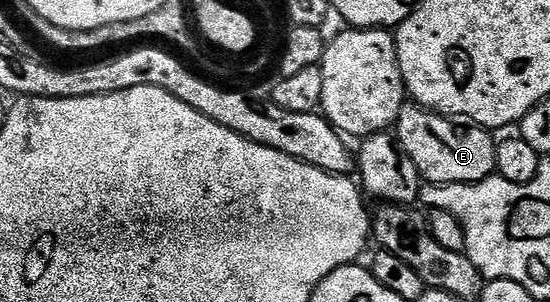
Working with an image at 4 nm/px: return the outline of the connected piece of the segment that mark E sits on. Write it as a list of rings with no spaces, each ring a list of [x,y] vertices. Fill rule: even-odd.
[[[407,103],[402,106],[396,122],[396,136],[398,142],[408,151],[412,163],[416,163],[416,171],[423,182],[431,185],[471,185],[482,181],[496,173],[496,137],[489,129],[481,125],[459,123],[457,120],[441,117],[430,109],[423,109],[421,105]]]

